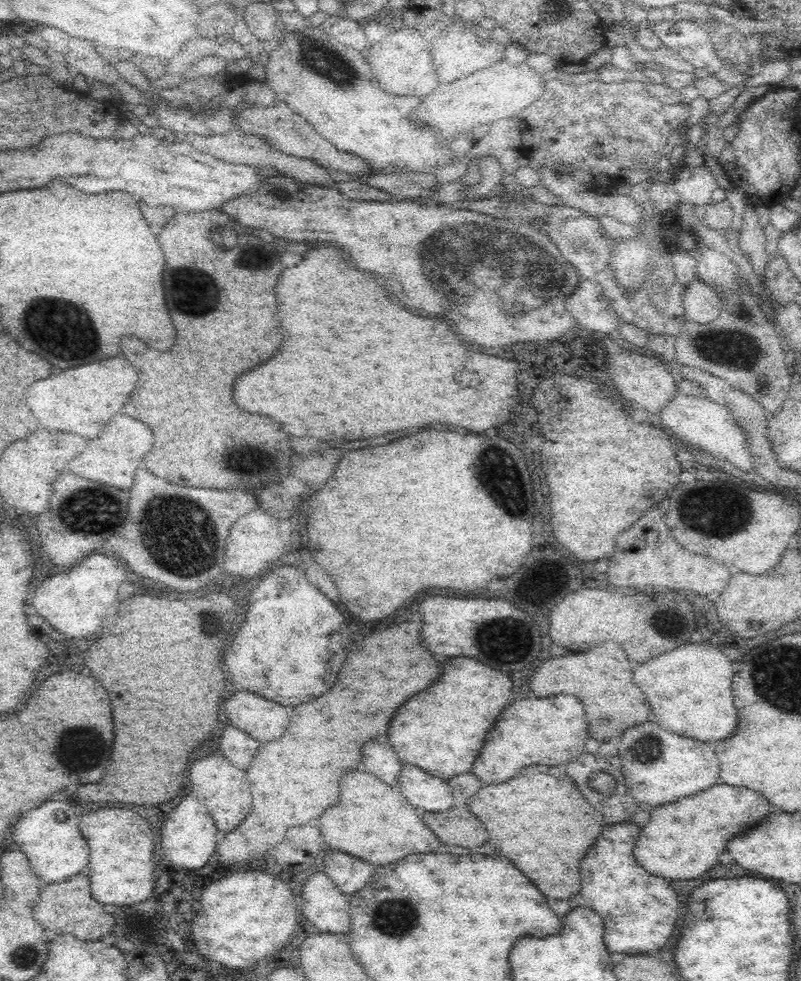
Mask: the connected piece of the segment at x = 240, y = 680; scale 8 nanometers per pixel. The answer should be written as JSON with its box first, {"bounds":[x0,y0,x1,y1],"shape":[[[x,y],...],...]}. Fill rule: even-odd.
{"bounds":[224,566,352,706],"shape":[[[278,566],[264,574],[252,590],[250,610],[226,650],[224,662],[238,688],[266,696],[282,706],[298,706],[328,692],[338,680],[352,642],[350,636],[342,612],[318,588],[308,584],[300,568]],[[284,674],[290,674],[290,678],[284,680]]]}

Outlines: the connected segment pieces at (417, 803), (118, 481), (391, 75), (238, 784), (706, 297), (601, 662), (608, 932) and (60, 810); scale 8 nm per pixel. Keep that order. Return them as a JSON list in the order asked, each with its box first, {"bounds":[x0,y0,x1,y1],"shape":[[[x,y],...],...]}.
[{"bounds":[400,764,454,812],"shape":[[[404,764],[400,778],[400,790],[404,792],[407,801],[416,809],[422,808],[428,812],[442,812],[454,806],[454,796],[447,781],[412,764]]]},{"bounds":[68,414,154,488],"shape":[[[118,414],[106,424],[102,434],[88,444],[86,452],[78,454],[74,460],[68,462],[68,468],[76,476],[82,476],[88,480],[98,480],[102,484],[116,486],[116,488],[130,488],[134,484],[134,474],[142,458],[146,456],[146,452],[152,448],[152,444],[154,444],[154,436],[150,428],[146,428],[146,424],[130,416]]]},{"bounds":[369,28,438,96],"shape":[[[410,28],[394,29],[386,38],[369,47],[369,58],[374,76],[382,84],[382,88],[388,94],[410,94],[410,96],[428,96],[434,88],[438,88],[436,72],[432,70],[432,58],[430,48],[422,52],[418,48],[418,40],[422,40],[423,34],[420,31],[410,32]]]},{"bounds":[190,754,252,834],"shape":[[[210,754],[206,758],[196,760],[190,768],[190,782],[192,782],[192,790],[194,790],[192,794],[198,800],[202,800],[202,804],[206,804],[215,825],[224,834],[234,830],[244,820],[244,816],[250,812],[252,796],[250,796],[250,786],[248,786],[248,780],[244,776],[244,770],[238,770],[226,758]]]},{"bounds":[683,278,722,325],"shape":[[[700,278],[694,279],[684,288],[683,307],[686,319],[698,325],[708,325],[722,313],[720,296]]]},{"bounds":[530,642,650,740],"shape":[[[604,642],[586,654],[568,654],[562,658],[550,658],[538,666],[532,674],[530,688],[536,696],[552,696],[552,694],[574,694],[584,704],[590,736],[596,740],[610,740],[630,726],[634,720],[640,720],[640,710],[650,710],[650,704],[638,686],[632,684],[632,666],[620,644]]]},{"bounds":[580,822,678,954],"shape":[[[632,822],[606,824],[590,852],[580,862],[582,904],[604,920],[604,944],[610,952],[642,954],[668,944],[678,922],[678,900],[670,882],[640,868],[632,856],[640,828]]]},{"bounds":[14,800,88,884],"shape":[[[50,800],[30,812],[22,814],[22,818],[14,824],[14,842],[28,856],[28,862],[36,876],[40,876],[42,884],[62,882],[88,866],[88,844],[78,830],[80,816],[74,812],[74,806],[68,802]]]}]

